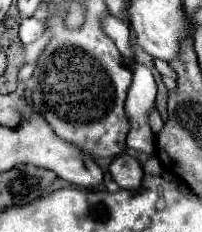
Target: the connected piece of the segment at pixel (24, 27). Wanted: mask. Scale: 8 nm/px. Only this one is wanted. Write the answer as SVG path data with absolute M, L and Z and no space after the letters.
M24 18L24 20L20 22L20 32L18 32L18 36L20 36L22 44L30 44L30 42L38 40L44 32L46 32L46 28L44 28L44 22L42 22L42 20Z

